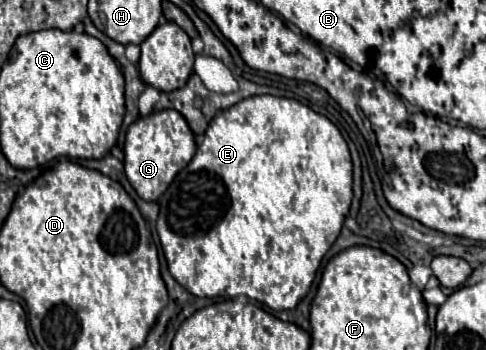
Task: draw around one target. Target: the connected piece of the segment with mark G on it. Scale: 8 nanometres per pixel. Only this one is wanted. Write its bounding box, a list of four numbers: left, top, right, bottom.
[123,110,197,202]

